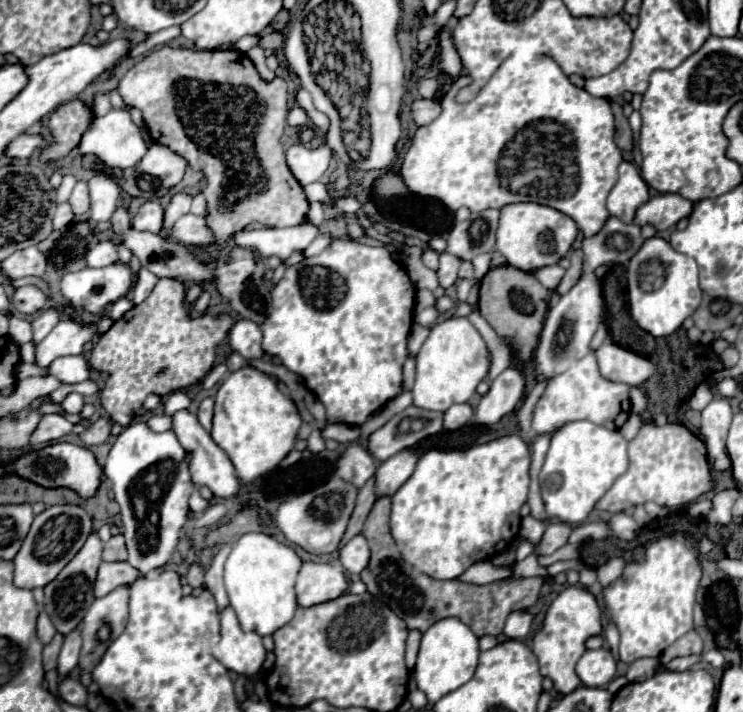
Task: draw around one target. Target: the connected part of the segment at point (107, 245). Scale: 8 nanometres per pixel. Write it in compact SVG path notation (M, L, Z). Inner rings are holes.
M107 240L97 242L85 254L85 258L87 258L87 266L91 266L91 268L103 268L103 266L109 266L109 264L113 264L113 262L119 260L115 246L111 242L107 242Z

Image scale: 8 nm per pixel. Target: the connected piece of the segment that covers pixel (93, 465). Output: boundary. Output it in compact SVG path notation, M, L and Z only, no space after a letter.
M57 442L57 444L49 444L39 452L29 452L25 456L21 456L13 466L13 472L17 472L19 476L37 482L41 486L47 488L59 488L59 486L67 486L73 488L75 492L79 492L79 496L89 498L95 496L97 486L99 486L99 476L101 476L101 468L95 460L95 456L81 446L75 444L67 444L67 442Z

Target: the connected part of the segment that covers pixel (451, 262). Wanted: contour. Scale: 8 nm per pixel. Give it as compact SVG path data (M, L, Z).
M441 252L439 254L439 270L437 270L437 276L439 276L439 284L447 290L451 286L455 286L457 282L457 270L459 270L459 264L461 260L447 254L447 252Z

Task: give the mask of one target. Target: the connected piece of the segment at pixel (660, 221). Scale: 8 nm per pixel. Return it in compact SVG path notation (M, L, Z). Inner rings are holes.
M657 194L635 212L633 222L637 226L651 224L657 230L669 230L681 218L689 216L691 210L691 200L679 194Z

